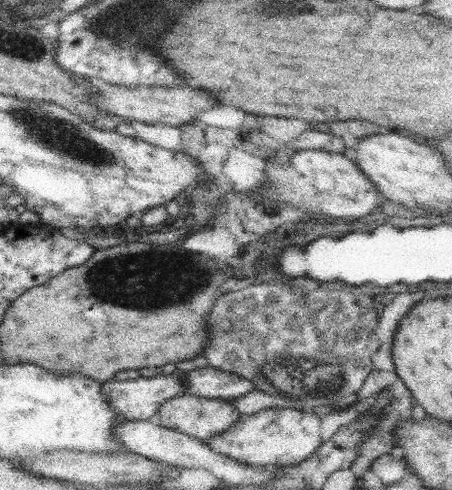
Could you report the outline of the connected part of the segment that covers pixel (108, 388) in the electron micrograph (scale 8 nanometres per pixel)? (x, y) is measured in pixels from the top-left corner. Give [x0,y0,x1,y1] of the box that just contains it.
[101,371,185,421]

